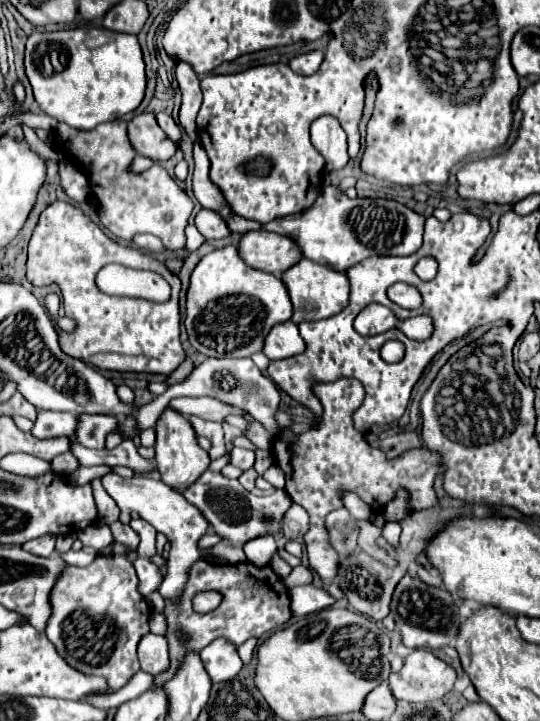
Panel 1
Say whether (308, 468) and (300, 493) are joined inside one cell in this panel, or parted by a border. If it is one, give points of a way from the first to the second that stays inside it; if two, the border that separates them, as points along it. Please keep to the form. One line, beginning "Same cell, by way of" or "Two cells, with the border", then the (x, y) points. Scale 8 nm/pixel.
Same cell, by way of (310, 482)

